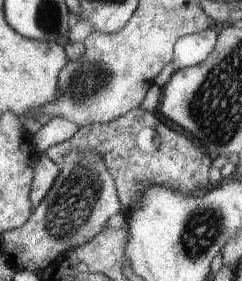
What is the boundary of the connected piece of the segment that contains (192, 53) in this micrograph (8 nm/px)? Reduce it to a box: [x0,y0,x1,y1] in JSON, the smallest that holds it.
[171,27,217,71]

